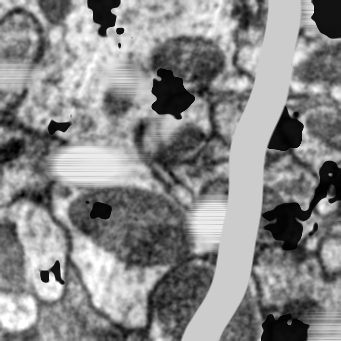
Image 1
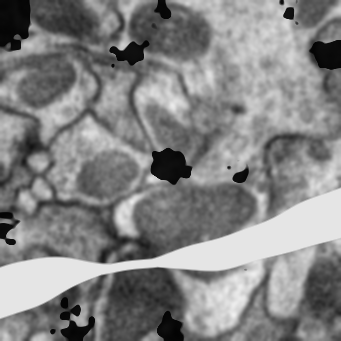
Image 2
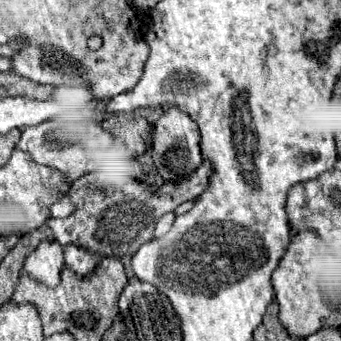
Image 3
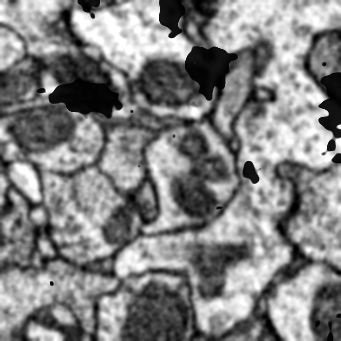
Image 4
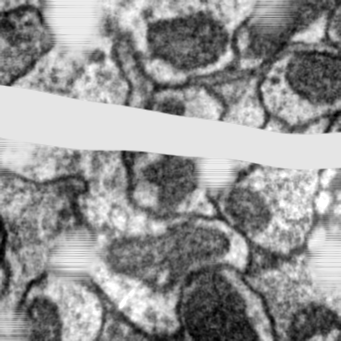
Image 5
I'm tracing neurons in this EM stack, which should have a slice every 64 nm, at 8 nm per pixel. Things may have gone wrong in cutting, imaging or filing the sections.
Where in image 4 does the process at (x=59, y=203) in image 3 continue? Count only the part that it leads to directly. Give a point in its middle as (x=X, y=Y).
(x=39, y=216)

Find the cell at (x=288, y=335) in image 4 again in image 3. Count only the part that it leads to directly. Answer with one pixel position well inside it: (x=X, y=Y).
(x=314, y=290)

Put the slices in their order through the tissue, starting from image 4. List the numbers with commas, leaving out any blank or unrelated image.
4, 5, 2, 1, 3

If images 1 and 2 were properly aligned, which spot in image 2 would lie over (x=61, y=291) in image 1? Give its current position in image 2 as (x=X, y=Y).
(x=272, y=306)

